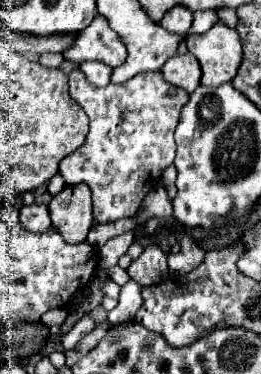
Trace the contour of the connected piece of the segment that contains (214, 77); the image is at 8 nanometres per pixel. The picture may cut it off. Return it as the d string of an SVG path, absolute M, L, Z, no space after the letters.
M218 22L204 34L188 36L186 44L200 62L204 86L216 88L232 82L242 62L242 44L238 32Z

